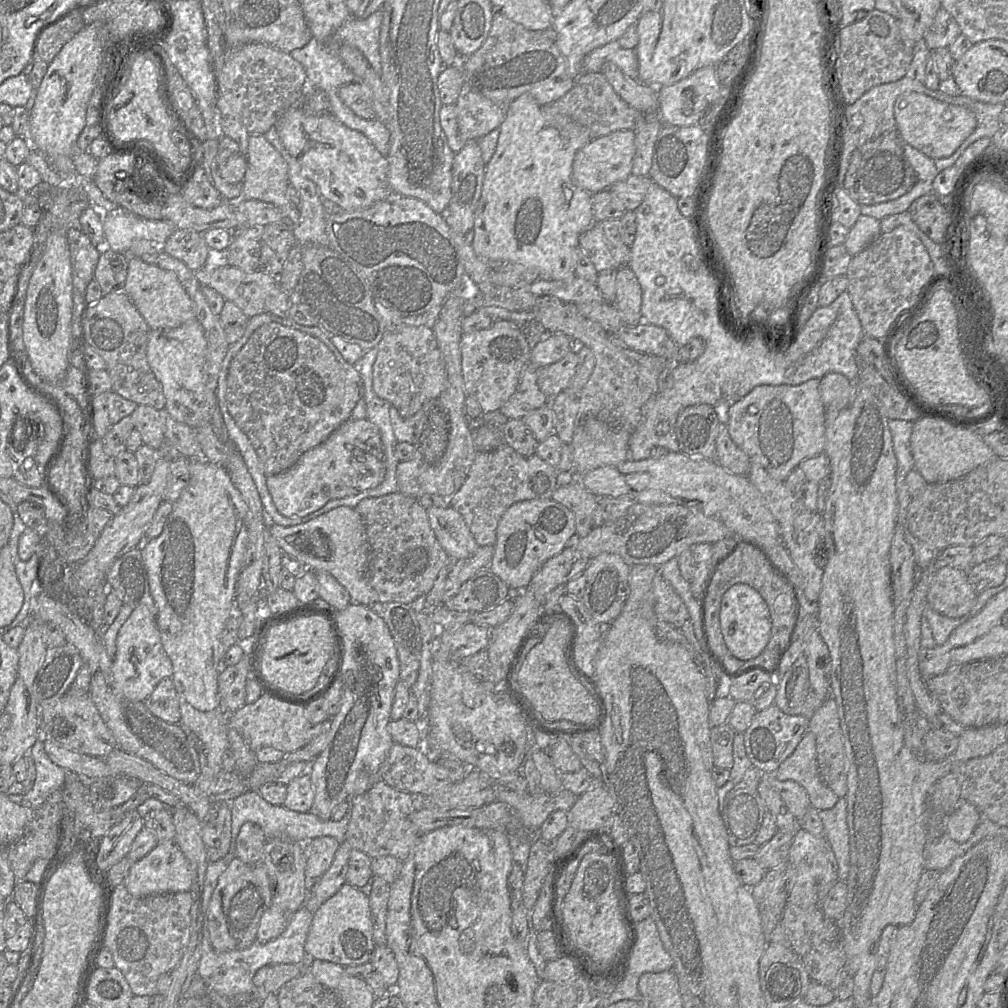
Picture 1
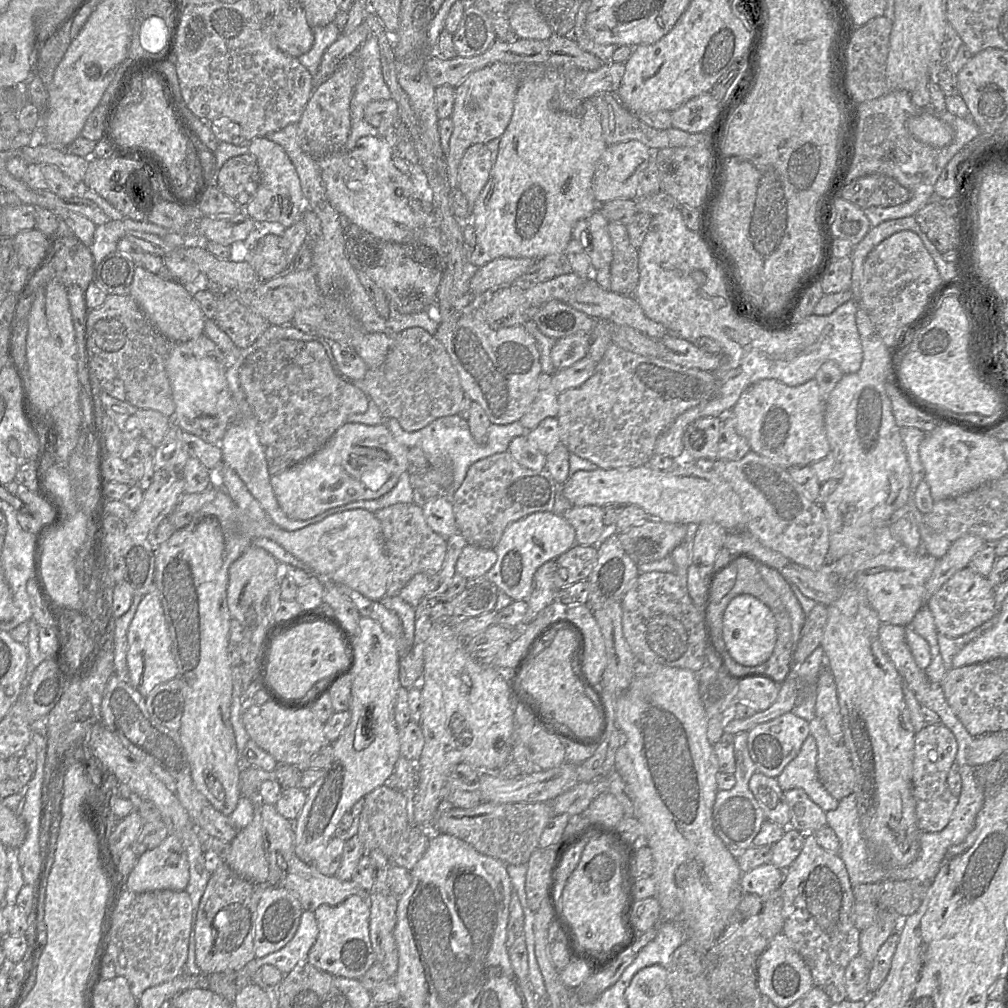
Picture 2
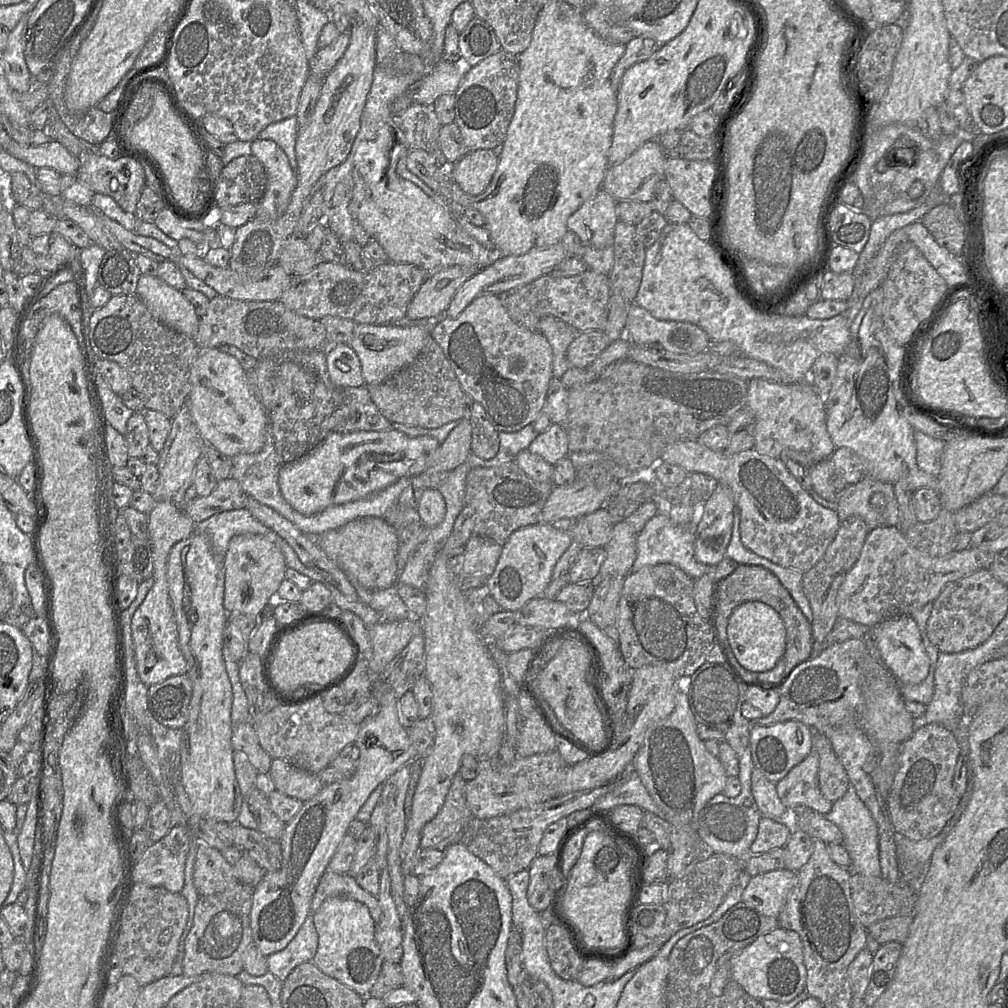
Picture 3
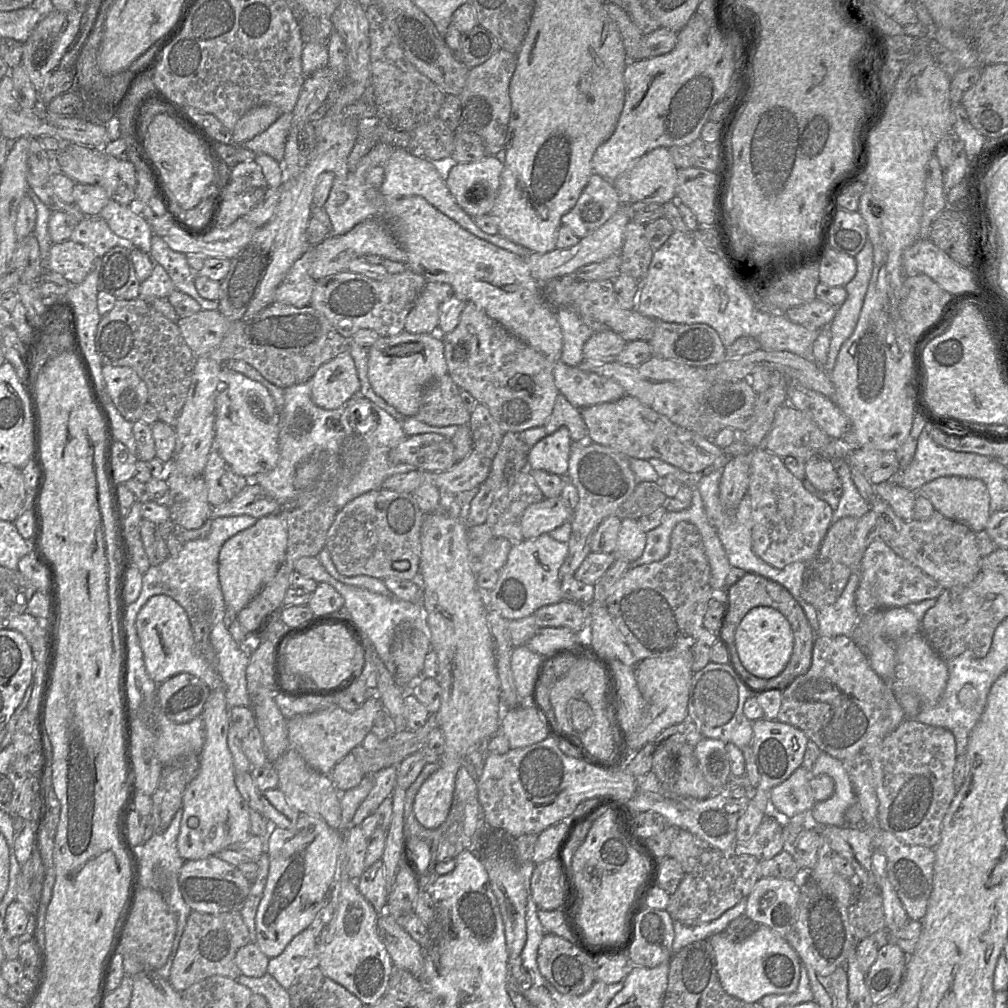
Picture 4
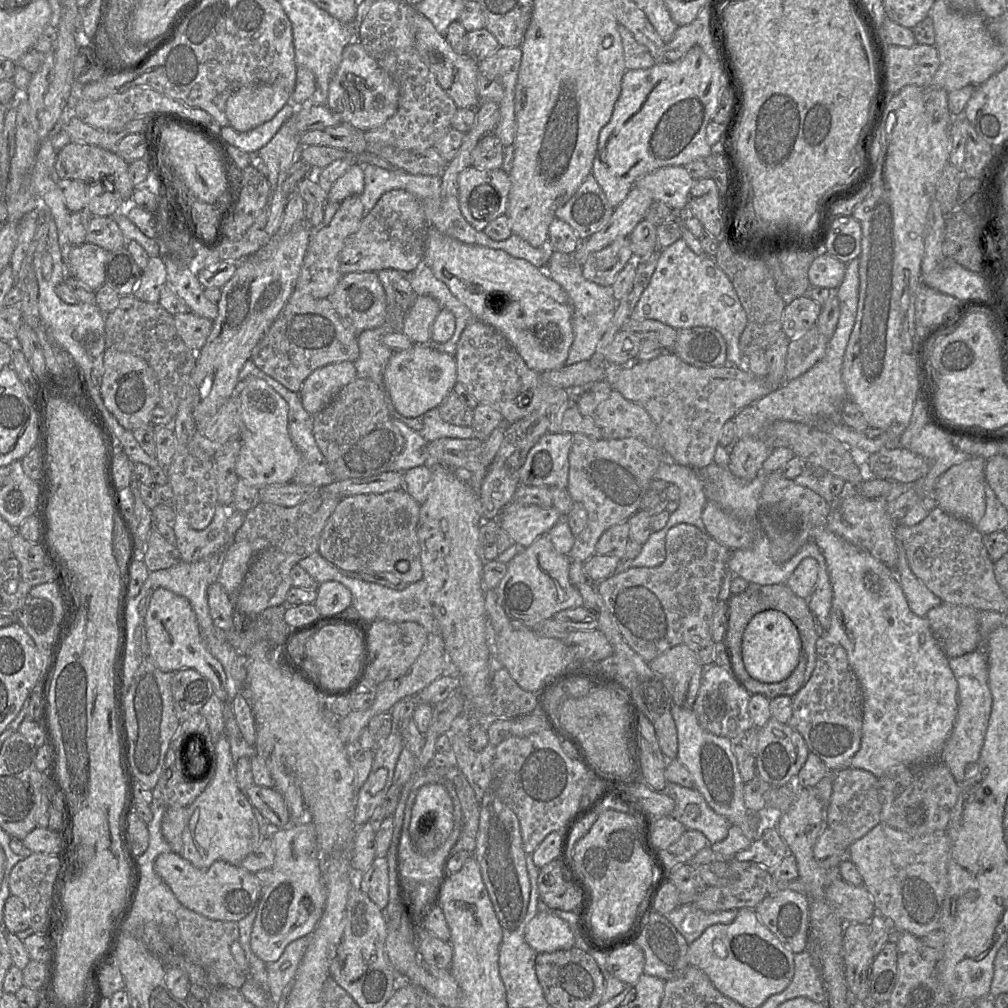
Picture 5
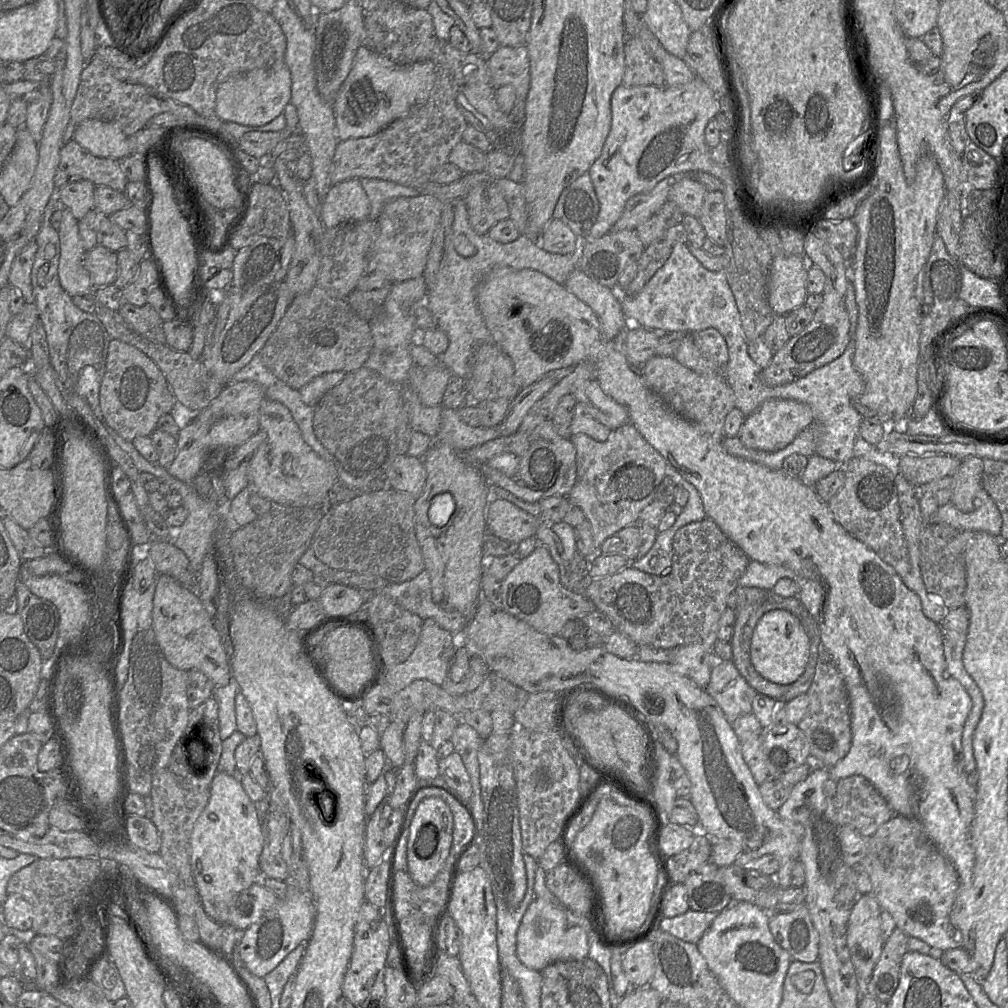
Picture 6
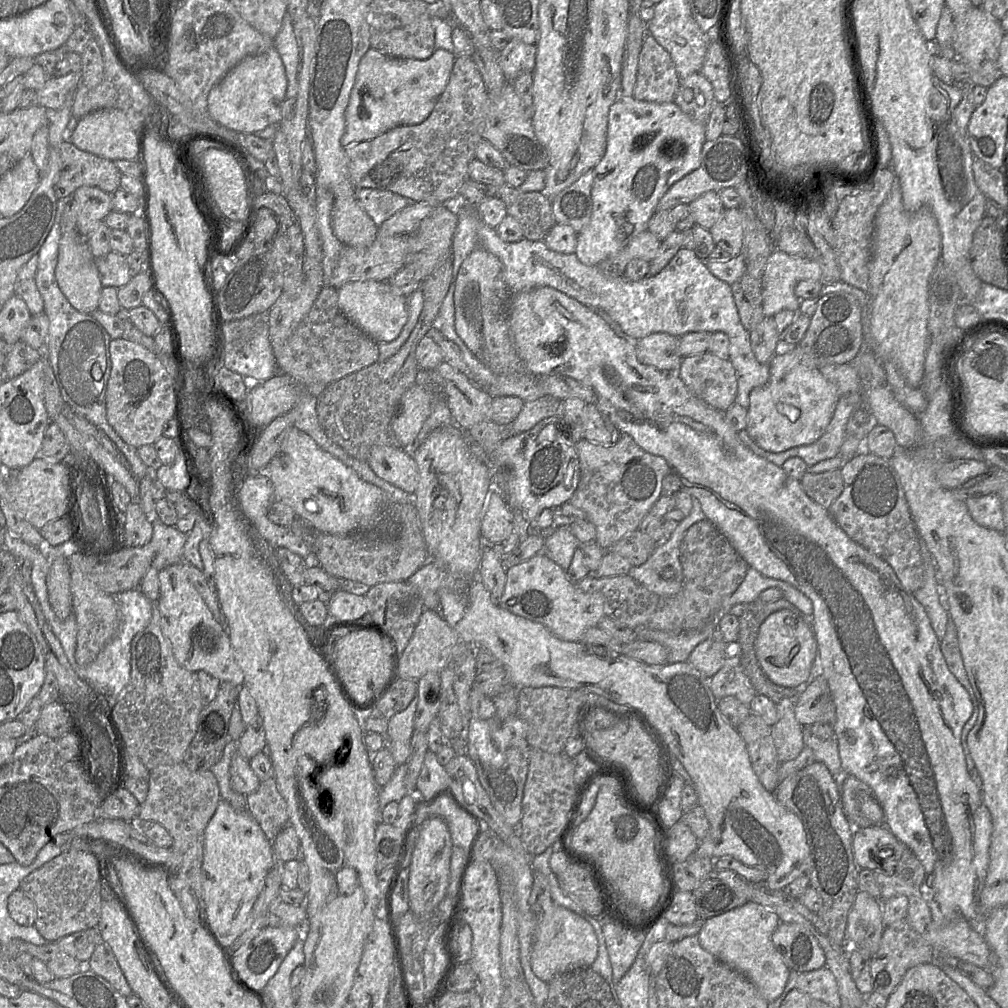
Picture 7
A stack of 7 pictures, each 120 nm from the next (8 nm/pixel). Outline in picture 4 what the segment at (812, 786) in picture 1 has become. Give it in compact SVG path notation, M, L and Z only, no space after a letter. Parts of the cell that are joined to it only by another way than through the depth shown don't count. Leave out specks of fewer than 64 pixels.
M802 766L798 767L788 779L773 787L770 792L770 803L790 819L799 813L808 814L816 804L810 787L810 780L813 777L811 772L808 772Z

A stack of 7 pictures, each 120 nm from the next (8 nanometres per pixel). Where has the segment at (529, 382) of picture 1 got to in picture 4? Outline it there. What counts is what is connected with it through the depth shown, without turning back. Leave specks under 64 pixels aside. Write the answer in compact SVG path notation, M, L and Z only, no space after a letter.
M562 393L557 395L552 413L544 424L548 435L560 427L568 429L573 442L588 441L588 428L580 409L572 405Z

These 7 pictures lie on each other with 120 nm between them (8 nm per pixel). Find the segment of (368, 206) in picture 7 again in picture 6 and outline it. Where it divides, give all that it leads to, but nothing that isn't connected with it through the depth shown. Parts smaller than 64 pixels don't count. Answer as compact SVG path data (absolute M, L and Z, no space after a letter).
M363 178L361 184L369 198L371 212L369 219L377 220L384 206L399 197L420 195L418 189L378 178Z

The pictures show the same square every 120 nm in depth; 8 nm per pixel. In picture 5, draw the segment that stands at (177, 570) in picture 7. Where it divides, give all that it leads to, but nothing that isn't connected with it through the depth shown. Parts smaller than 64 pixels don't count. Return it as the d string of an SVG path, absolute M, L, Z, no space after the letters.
M157 588L150 599L145 618L146 637L149 645L148 658L163 672L174 673L180 669L194 669L212 684L214 694L223 702L225 735L242 736L228 699L228 679L222 664L205 646L190 602L170 590Z

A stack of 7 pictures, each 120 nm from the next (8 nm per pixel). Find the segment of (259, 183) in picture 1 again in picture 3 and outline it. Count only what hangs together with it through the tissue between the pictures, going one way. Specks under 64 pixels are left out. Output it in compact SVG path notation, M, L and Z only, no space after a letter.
M255 139L251 149L267 174L266 190L257 202L256 217L278 219L285 213L296 188L296 172L285 152L273 140Z

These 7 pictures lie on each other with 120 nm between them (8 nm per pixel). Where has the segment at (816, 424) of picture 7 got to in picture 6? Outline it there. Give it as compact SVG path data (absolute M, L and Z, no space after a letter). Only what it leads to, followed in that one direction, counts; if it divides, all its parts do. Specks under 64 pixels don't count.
M770 399L745 417L738 436L747 448L774 452L789 445L799 433L809 428L813 422L814 415L807 404L790 399Z

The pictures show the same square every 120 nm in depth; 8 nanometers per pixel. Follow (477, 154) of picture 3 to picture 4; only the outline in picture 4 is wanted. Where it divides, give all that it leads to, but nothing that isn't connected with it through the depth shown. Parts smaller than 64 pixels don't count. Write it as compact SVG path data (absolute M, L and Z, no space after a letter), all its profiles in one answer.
M495 155L467 163L455 163L446 178L447 187L457 204L470 217L490 214L503 170Z

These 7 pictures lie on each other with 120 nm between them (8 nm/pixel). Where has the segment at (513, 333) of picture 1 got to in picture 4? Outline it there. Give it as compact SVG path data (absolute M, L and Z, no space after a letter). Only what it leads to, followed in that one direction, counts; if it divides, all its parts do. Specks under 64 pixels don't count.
M466 302L458 325L442 337L448 374L460 389L468 391L478 403L484 404L504 432L522 432L544 426L551 415L560 391L554 379L554 363L544 354L521 340L473 302Z

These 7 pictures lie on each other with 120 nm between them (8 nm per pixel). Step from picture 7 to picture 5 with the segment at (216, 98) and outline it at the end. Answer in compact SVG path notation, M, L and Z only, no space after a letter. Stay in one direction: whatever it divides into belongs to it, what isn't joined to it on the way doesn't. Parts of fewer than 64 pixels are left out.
M254 84L235 91L226 102L230 126L238 132L250 131L271 120L291 95L279 86Z

